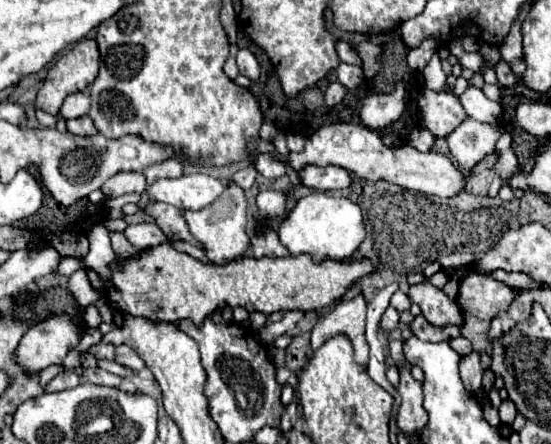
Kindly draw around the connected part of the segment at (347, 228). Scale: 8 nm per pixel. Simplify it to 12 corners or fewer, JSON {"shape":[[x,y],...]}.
{"shape":[[301,197],[277,233],[291,255],[349,259],[365,239],[359,205]]}

